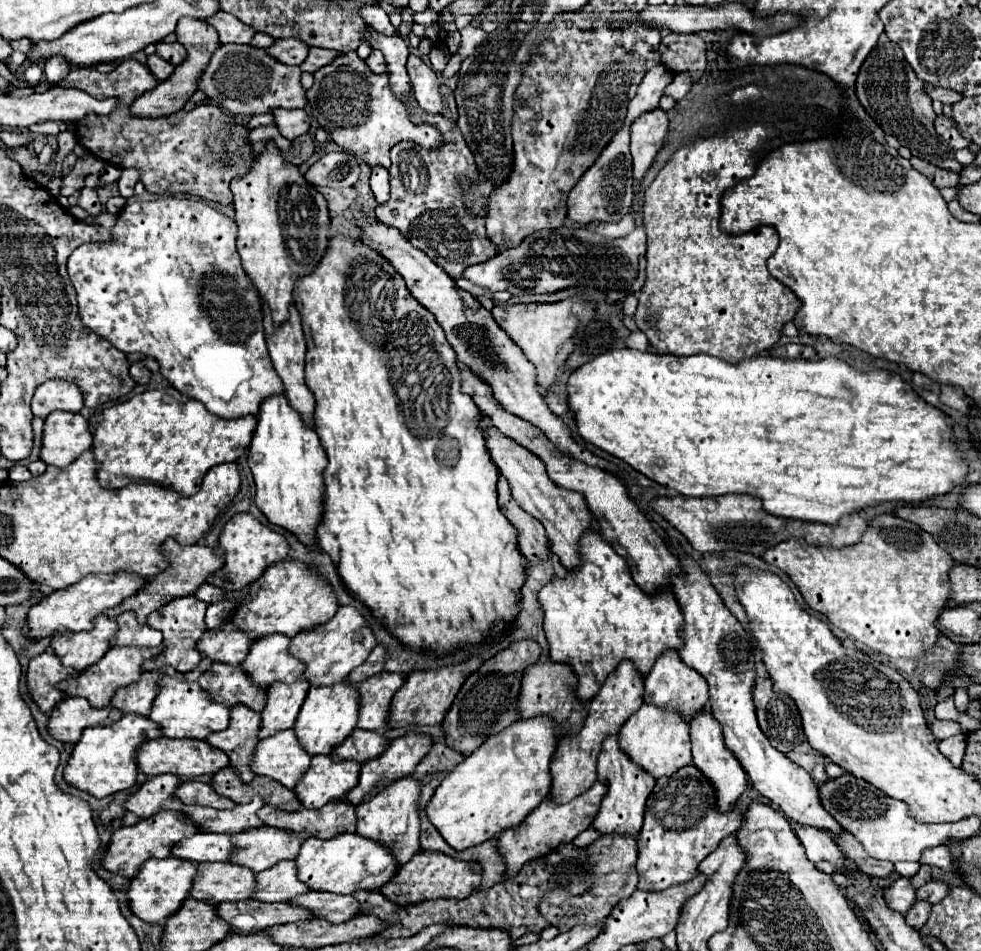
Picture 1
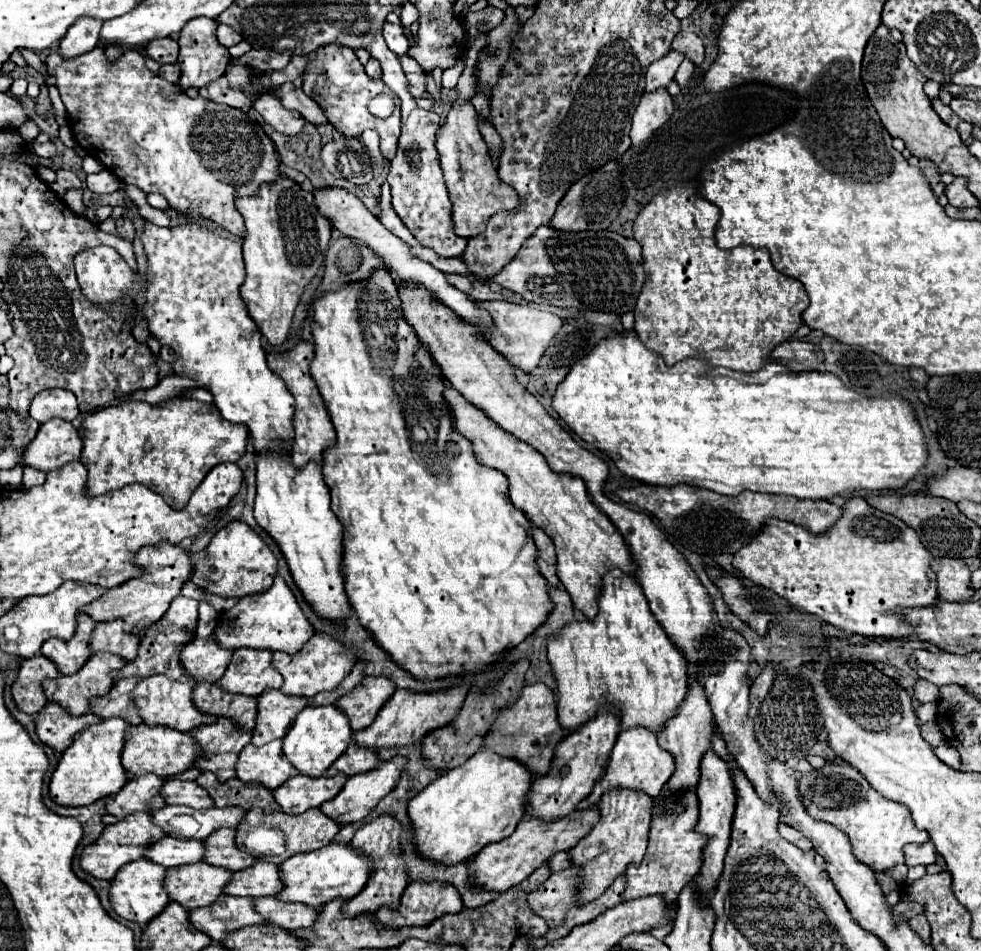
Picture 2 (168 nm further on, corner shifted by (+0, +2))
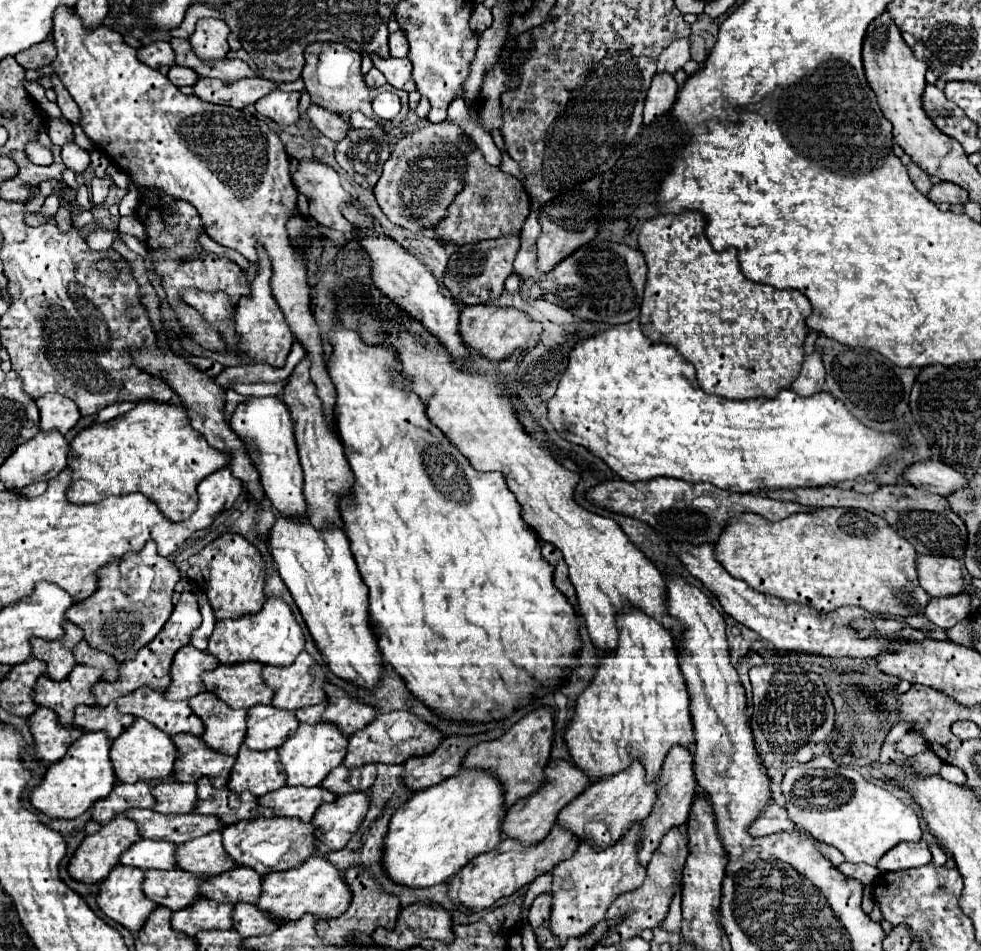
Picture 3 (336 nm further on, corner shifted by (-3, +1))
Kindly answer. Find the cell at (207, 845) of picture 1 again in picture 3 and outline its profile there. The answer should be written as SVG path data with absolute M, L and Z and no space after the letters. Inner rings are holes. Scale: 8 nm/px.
M139 840L133 844L125 856L121 856L121 864L141 868L141 870L171 870L177 868L177 844L167 840Z

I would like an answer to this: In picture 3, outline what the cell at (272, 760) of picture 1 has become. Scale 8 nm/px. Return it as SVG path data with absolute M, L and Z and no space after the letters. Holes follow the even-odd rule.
M245 744L239 748L237 762L229 778L229 788L233 792L249 790L255 796L263 796L285 786L285 782L287 776L281 768L279 754L275 748L265 752L245 748Z

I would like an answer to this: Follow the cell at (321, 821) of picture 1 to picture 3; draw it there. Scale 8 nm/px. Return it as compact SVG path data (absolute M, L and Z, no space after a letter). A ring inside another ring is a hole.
M281 816L241 820L223 830L223 848L239 866L255 868L261 876L275 870L291 870L301 866L311 854L317 852L315 826L311 822Z

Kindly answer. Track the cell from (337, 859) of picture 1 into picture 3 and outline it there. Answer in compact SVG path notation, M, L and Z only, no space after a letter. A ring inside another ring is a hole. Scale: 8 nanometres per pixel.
M313 854L299 868L285 872L269 872L263 878L263 894L257 906L269 912L273 918L285 922L285 920L297 920L303 914L315 914L317 918L341 916L341 912L349 908L351 898L353 894L343 878L343 872L327 856Z

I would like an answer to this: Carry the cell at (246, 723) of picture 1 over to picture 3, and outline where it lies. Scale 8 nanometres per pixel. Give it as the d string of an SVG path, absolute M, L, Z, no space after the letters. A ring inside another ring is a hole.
M177 734L173 736L173 742L179 750L173 770L177 780L195 782L201 776L209 776L215 788L227 788L231 768L237 760L235 756L227 756L209 748L199 736L193 734Z

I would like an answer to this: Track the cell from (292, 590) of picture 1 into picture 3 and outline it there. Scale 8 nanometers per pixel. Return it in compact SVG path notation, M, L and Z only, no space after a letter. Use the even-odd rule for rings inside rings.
M269 598L257 614L245 614L241 618L219 620L209 638L209 652L221 660L221 664L233 664L241 660L257 660L261 664L287 666L305 648L305 636L295 620L293 610L283 598Z

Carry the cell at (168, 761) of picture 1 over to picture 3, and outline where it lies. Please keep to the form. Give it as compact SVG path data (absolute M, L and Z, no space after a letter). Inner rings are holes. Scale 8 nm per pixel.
M137 718L129 730L125 730L119 738L113 740L111 746L111 762L115 774L121 782L129 784L139 780L163 780L171 776L175 760L177 760L177 746L173 744L171 736L143 718Z

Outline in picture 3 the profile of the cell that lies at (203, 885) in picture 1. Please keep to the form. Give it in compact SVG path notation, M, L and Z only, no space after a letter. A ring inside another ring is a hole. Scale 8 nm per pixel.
M181 868L173 870L147 870L145 872L145 894L159 906L167 906L173 912L191 906L201 900L201 884L207 876L193 874Z

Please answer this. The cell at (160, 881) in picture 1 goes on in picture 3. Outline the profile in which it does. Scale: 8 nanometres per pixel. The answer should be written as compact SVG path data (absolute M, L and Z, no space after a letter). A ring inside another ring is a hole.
M117 866L101 882L97 904L117 924L139 932L157 904L143 892L145 872L133 866Z

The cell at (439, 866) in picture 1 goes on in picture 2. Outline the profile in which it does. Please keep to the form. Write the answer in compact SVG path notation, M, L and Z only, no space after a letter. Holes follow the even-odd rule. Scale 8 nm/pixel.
M408 883L402 893L400 907L390 911L382 907L376 919L384 927L422 927L446 913L462 911L462 899L458 891L446 883Z

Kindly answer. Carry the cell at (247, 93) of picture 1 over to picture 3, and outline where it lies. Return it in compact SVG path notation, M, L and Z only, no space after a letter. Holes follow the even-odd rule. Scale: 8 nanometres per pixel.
M311 104L307 108L307 116L313 122L313 126L321 134L325 134L327 138L331 138L331 140L341 140L341 136L345 136L345 132L349 130L349 124L341 116L331 114L331 112L327 112L325 108L321 108L317 104Z

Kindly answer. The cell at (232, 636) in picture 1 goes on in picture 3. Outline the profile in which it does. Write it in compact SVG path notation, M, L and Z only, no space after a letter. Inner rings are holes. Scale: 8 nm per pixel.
M185 646L177 652L171 668L171 684L165 690L169 700L189 700L205 690L201 674L213 670L219 660L207 650L197 650L195 646Z

